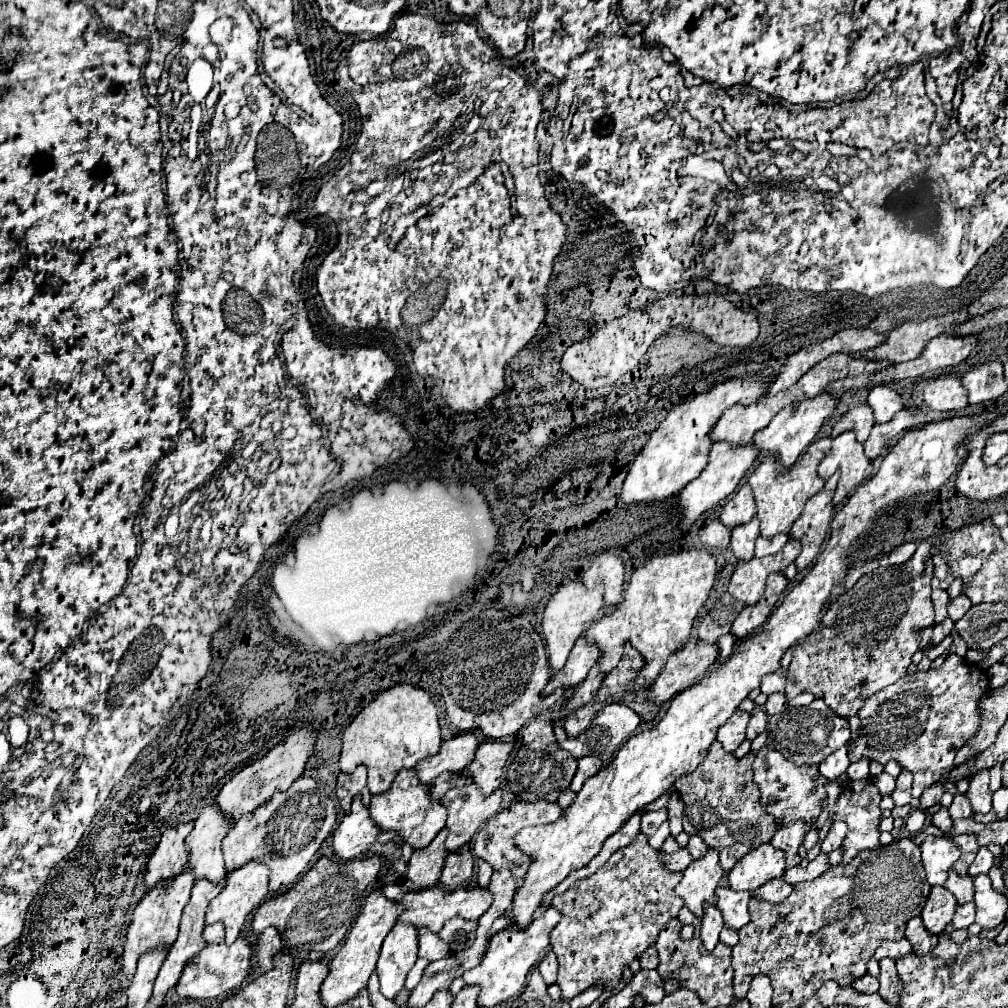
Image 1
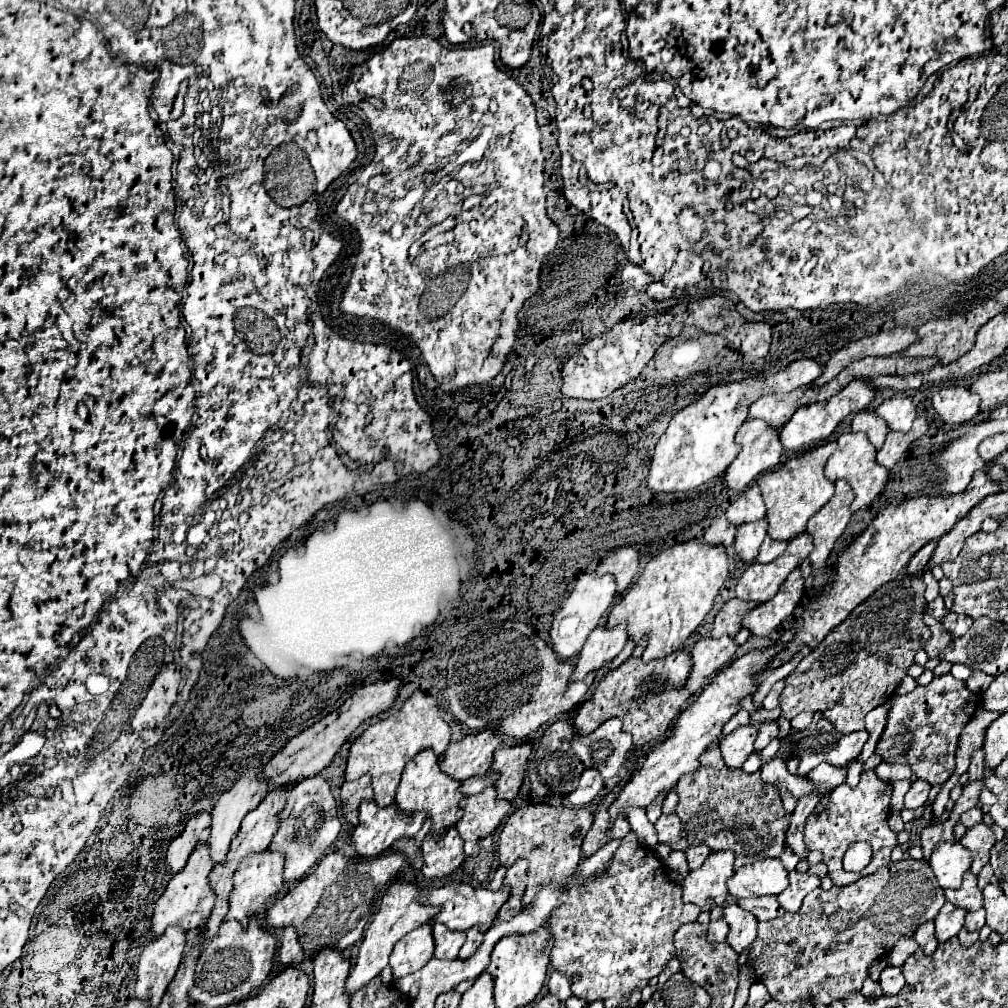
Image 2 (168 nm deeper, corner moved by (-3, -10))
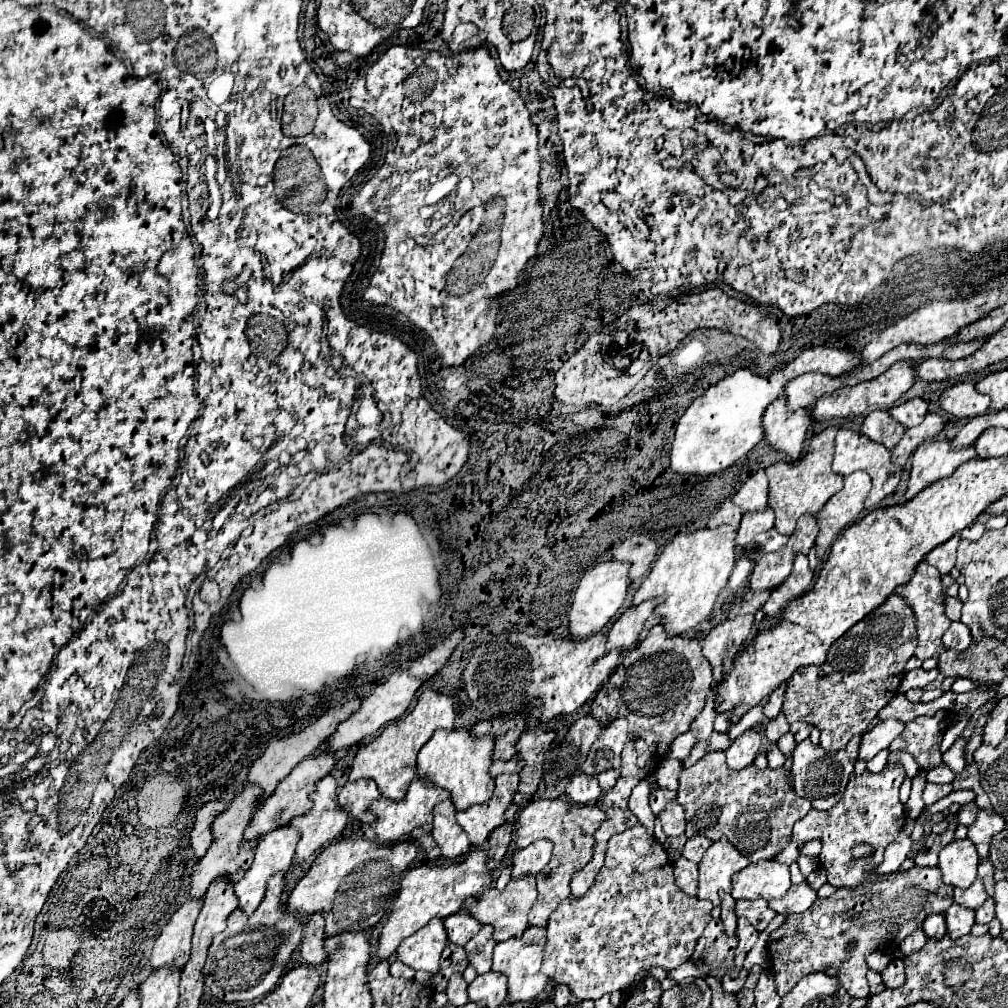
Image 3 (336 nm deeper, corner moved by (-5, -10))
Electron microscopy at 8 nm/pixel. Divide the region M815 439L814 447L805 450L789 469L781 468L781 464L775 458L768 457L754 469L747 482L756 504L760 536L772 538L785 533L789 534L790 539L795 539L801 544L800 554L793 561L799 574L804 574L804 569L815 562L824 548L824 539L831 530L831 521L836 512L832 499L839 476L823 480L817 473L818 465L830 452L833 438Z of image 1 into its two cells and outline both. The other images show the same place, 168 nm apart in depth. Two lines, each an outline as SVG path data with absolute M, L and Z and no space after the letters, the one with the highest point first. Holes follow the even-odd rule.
M833 438L815 439L814 447L805 450L789 469L781 468L775 458L768 457L748 477L747 485L750 485L754 496L761 537L772 538L780 533L789 534L792 524L802 513L804 504L824 488L825 480L818 476L817 467L830 452Z
M838 475L825 480L824 488L804 504L802 513L790 528L789 538L801 544L801 551L793 562L799 574L811 566L824 548L824 539L831 530L831 521L836 512L832 499L837 487Z

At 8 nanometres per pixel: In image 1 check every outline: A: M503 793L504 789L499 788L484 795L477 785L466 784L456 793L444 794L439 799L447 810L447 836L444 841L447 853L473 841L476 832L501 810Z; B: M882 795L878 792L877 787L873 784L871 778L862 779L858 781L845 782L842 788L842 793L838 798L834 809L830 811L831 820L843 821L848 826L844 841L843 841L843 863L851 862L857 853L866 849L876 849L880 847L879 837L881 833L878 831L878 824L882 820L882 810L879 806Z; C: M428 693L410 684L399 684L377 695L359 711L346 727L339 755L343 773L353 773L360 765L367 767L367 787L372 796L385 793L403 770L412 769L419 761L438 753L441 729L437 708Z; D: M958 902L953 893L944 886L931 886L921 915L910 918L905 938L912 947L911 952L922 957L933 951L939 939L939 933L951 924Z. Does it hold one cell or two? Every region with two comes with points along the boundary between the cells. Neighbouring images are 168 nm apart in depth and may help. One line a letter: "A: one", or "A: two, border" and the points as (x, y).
A: one
B: one
C: one
D: two, border (919, 915), (923, 926), (929, 932), (938, 935)

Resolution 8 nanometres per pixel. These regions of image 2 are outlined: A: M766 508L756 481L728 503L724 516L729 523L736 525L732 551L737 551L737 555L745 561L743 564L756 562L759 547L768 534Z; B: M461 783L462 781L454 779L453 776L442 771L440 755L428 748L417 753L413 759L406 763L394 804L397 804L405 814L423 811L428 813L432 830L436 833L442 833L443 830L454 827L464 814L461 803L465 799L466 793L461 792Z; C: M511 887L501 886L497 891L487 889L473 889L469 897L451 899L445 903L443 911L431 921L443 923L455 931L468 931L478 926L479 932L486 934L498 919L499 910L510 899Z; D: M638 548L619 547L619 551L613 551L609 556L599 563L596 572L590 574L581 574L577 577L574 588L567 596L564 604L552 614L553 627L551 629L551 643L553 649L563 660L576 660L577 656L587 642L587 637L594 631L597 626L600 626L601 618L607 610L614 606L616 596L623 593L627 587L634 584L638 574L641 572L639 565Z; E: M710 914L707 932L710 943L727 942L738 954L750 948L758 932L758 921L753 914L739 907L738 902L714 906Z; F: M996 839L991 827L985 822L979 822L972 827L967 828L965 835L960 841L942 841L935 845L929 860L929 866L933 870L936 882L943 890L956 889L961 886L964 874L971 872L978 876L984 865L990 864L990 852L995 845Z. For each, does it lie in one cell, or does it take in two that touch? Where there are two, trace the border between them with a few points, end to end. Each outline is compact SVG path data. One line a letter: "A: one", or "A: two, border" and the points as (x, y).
A: two, border (765, 518), (743, 522), (736, 526)
B: one
C: one
D: two, border (595, 573), (610, 573), (615, 578), (616, 589)
E: two, border (723, 906), (722, 914), (728, 926), (726, 941)
F: two, border (960, 841), (971, 853), (970, 871)

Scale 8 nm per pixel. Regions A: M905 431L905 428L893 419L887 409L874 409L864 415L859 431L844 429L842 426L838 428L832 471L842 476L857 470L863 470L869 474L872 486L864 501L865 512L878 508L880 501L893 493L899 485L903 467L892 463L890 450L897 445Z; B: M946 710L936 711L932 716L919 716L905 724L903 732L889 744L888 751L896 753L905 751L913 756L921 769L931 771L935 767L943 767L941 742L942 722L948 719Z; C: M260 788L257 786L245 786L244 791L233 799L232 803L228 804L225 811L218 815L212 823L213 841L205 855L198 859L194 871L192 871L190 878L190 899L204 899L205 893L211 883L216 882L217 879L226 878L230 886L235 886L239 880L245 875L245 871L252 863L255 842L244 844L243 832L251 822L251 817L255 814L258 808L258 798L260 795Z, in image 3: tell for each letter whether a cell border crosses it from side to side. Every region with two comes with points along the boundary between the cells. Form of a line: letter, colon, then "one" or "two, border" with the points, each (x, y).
A: two, border (859, 431), (875, 441), (890, 449)
B: one
C: one

